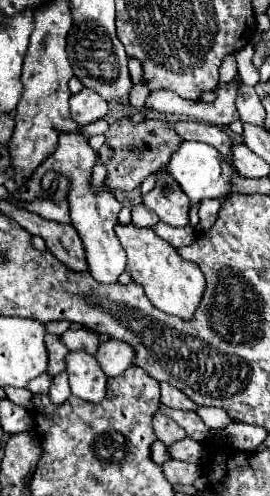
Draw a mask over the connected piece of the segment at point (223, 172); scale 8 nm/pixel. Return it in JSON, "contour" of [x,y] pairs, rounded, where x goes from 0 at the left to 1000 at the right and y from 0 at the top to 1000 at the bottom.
{"contour":[[[678,286],[670,298],[641,310],[641,319],[619,331],[619,347],[663,367],[678,387],[715,403],[737,407],[752,399],[833,399],[856,379],[856,355],[870,347],[863,335],[848,335],[841,323],[774,290],[752,286]]]}

